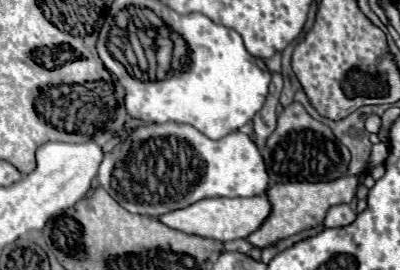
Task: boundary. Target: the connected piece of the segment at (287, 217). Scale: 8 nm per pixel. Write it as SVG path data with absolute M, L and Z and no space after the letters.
M341 176L333 182L315 182L315 184L313 182L273 184L271 188L267 188L267 196L271 202L269 220L265 220L265 224L261 224L261 228L257 228L257 232L249 234L245 240L251 242L253 246L267 248L281 238L293 236L307 228L321 226L327 210L335 204L349 204L353 200L355 192L357 192L357 176Z

